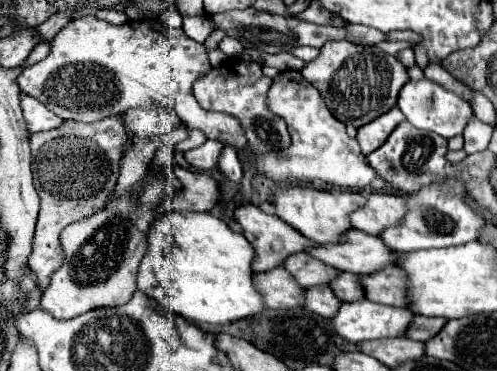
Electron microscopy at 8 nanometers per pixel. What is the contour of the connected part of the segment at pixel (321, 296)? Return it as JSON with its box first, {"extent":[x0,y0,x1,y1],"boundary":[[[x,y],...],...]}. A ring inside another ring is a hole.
{"extent":[304,285,342,319],"boundary":[[[318,285],[318,287],[306,289],[304,309],[330,319],[330,317],[334,317],[334,311],[338,311],[338,305],[342,305],[342,301],[330,291],[328,285]]]}

